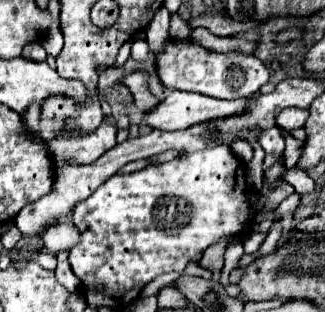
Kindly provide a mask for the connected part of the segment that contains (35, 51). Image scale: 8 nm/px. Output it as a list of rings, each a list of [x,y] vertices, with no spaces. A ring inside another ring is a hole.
[[[34,42],[34,44],[30,44],[30,46],[24,48],[24,56],[28,60],[34,60],[34,62],[44,62],[46,60],[46,50],[42,48],[40,42]]]

